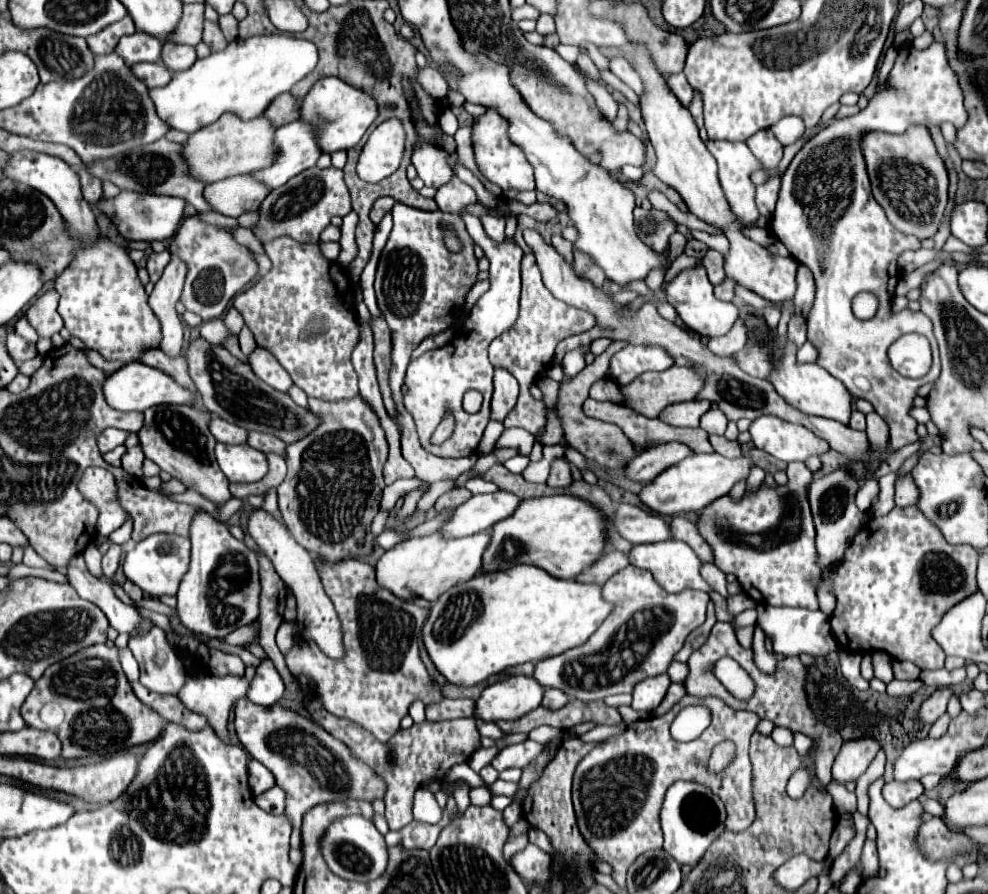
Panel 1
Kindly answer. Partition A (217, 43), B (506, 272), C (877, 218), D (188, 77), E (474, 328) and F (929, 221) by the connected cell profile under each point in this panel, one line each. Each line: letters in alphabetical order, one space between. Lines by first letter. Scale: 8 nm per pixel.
A
B E
C
D
F

